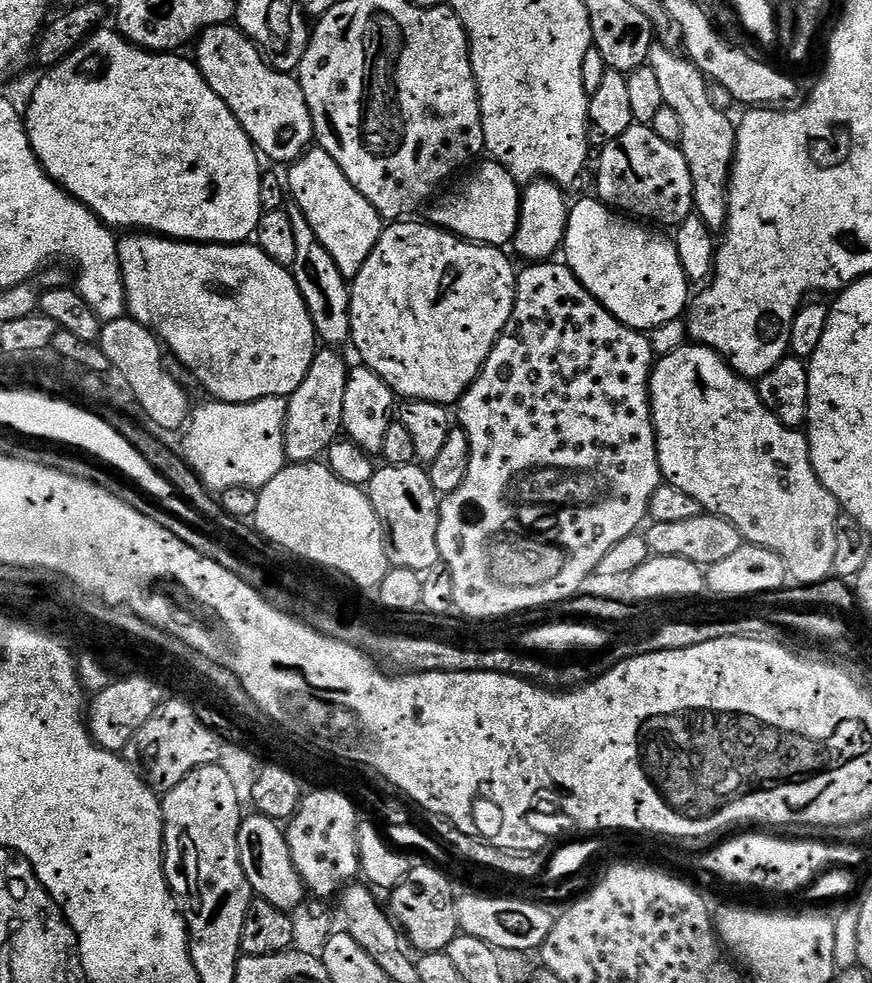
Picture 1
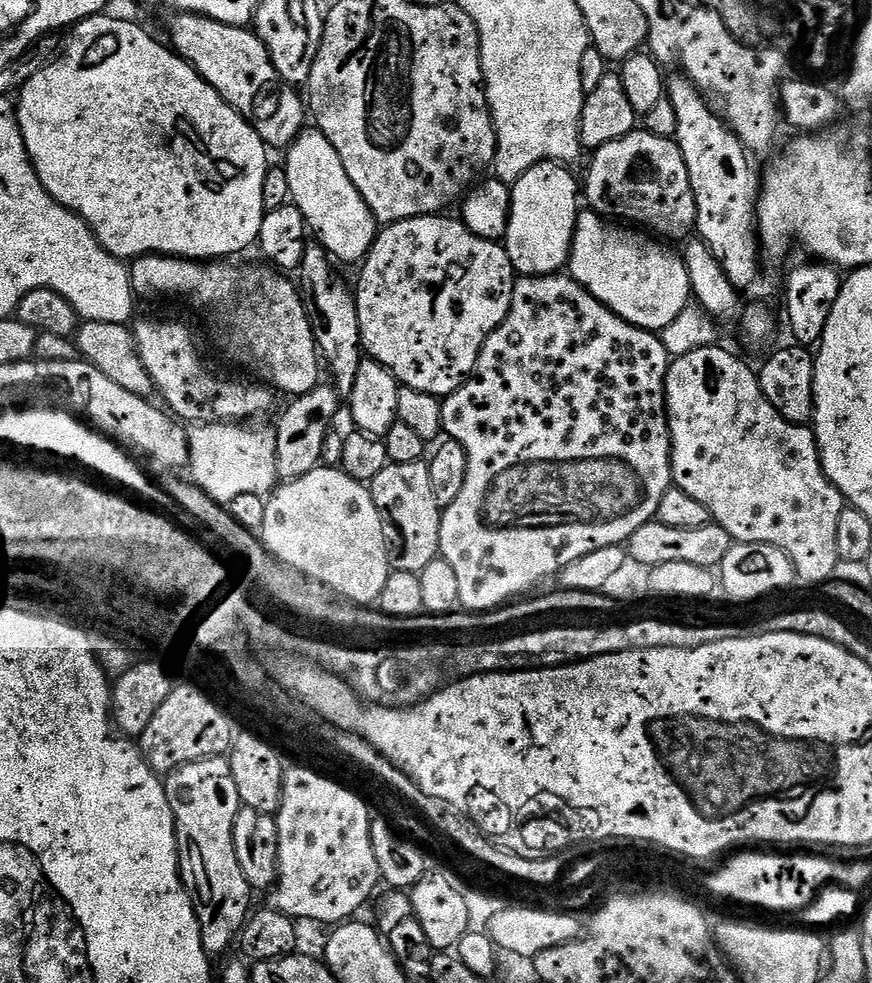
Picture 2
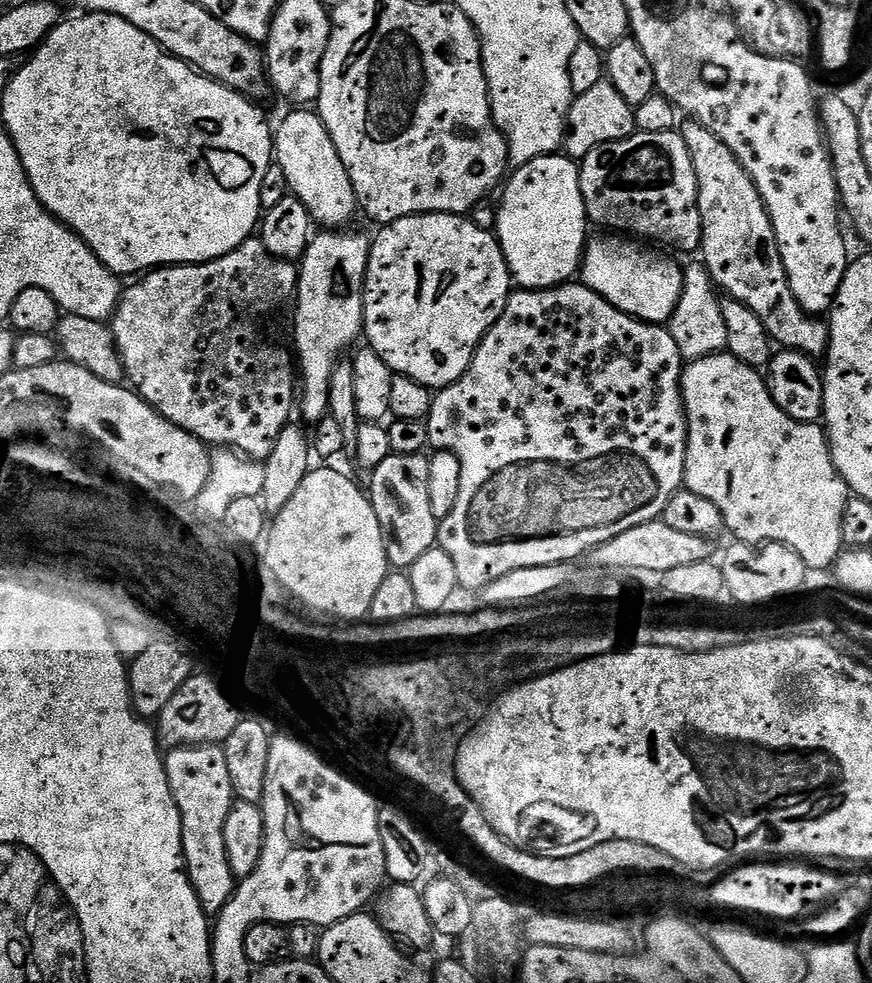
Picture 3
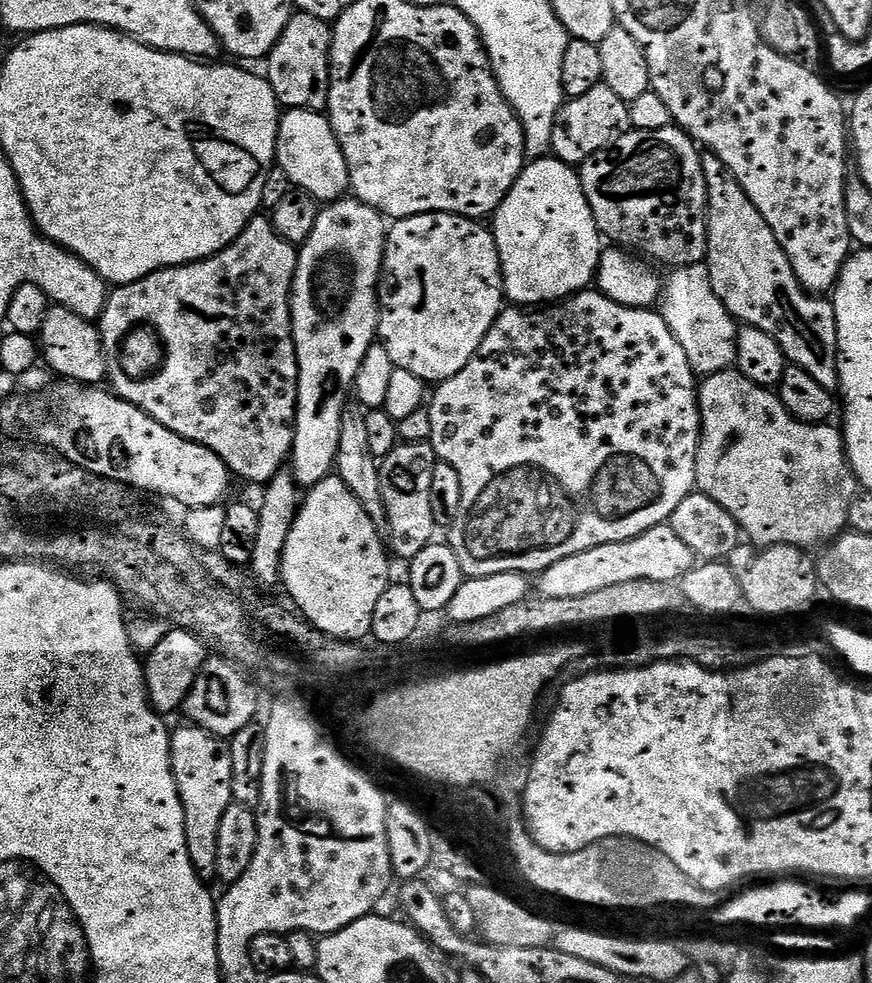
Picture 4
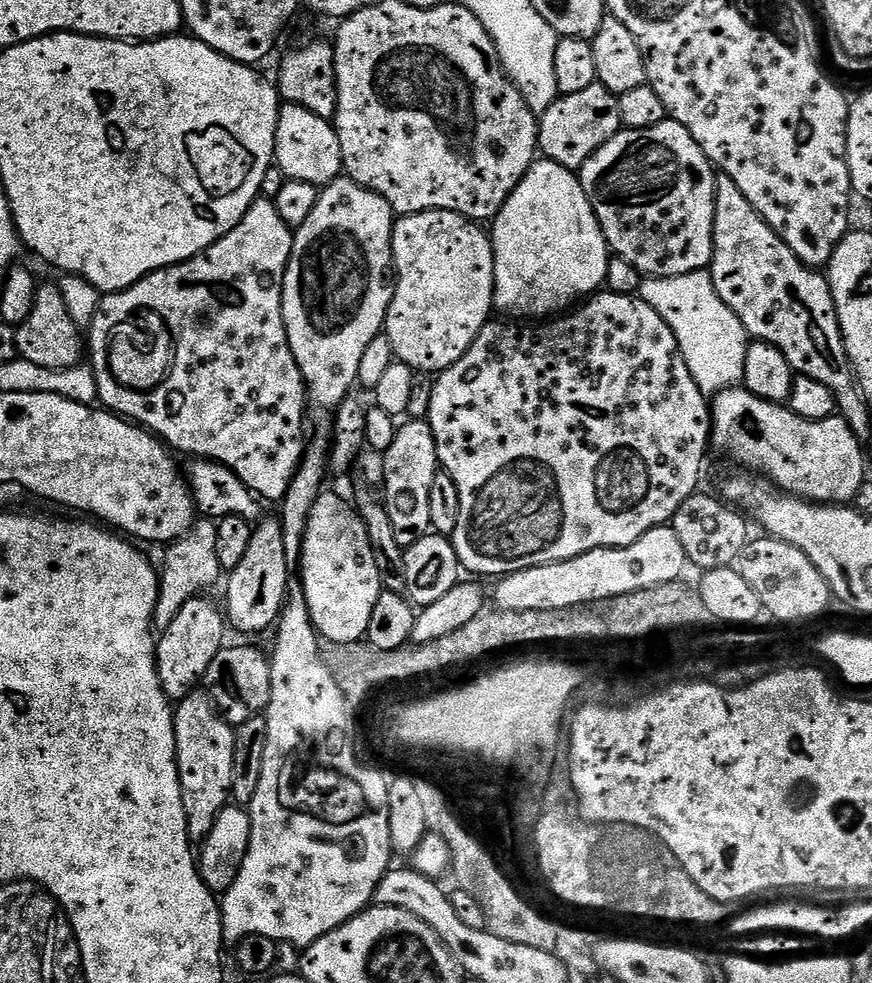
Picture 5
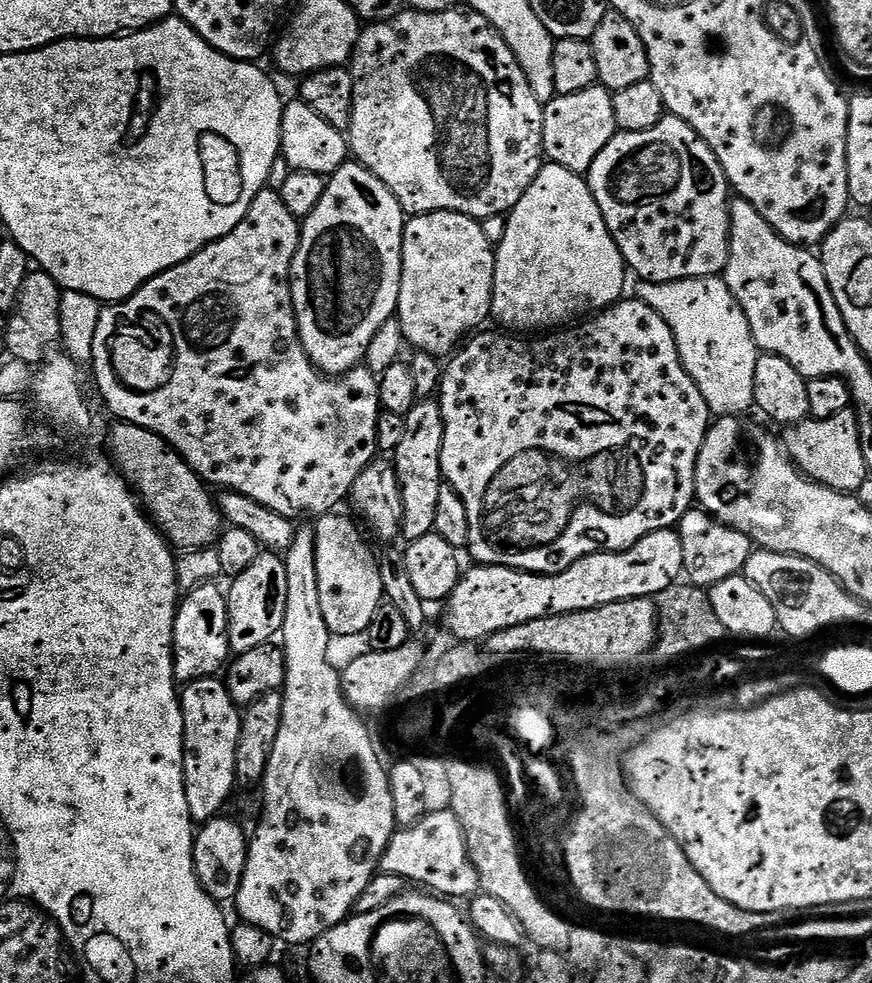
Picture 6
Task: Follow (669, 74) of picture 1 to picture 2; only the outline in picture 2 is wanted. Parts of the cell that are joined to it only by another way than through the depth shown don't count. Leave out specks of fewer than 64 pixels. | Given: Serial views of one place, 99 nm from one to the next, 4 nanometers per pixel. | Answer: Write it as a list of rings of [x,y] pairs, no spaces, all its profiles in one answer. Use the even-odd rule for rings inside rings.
[[[676,74],[673,80],[671,77],[667,81],[666,99],[674,106],[674,115],[678,117],[678,130],[674,139],[682,150],[686,174],[690,174],[690,190],[694,190],[695,231],[699,239],[710,246],[714,258],[718,258],[722,270],[726,270],[726,278],[730,278],[732,285],[738,290],[752,288],[760,276],[762,261],[756,226],[758,172],[752,169],[748,161],[750,156],[744,143],[717,115],[713,105],[687,76]]]

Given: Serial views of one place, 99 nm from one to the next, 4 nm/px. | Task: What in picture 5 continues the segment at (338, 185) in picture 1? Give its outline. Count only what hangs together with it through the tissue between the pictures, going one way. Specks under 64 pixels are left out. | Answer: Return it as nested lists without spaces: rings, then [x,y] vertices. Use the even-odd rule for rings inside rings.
[[[284,104],[278,118],[274,164],[284,171],[287,179],[310,182],[317,186],[331,184],[341,175],[344,167],[342,146],[338,142],[335,127],[302,106]]]

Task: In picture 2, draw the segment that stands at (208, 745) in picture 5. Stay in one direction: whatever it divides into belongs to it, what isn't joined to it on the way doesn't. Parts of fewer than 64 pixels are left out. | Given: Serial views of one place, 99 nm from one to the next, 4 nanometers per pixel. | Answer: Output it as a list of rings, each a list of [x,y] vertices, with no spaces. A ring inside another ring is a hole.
[[[211,756],[167,773],[164,793],[170,802],[170,810],[176,823],[176,853],[180,856],[180,880],[184,883],[184,891],[192,897],[192,905],[202,934],[202,946],[209,957],[217,958],[216,956],[222,955],[231,944],[233,947],[234,941],[239,937],[240,928],[250,915],[248,903],[254,896],[254,890],[246,882],[246,874],[242,874],[242,866],[238,866],[238,854],[234,854],[234,818],[242,807],[238,786],[234,786],[234,774],[227,759],[224,756]]]

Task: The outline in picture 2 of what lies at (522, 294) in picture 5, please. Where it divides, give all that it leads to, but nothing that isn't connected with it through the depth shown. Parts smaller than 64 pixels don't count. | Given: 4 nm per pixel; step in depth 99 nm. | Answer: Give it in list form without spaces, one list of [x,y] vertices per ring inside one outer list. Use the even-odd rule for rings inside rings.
[[[544,160],[530,166],[530,170],[511,185],[508,229],[502,243],[512,267],[520,276],[551,276],[559,273],[563,264],[565,267],[569,263],[578,215],[578,180],[568,168],[571,167]]]

